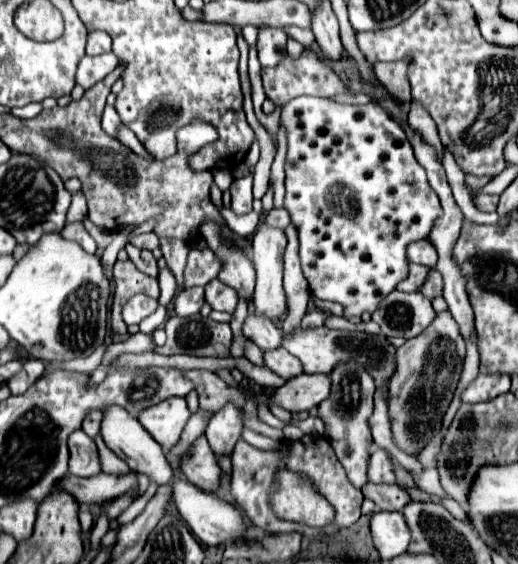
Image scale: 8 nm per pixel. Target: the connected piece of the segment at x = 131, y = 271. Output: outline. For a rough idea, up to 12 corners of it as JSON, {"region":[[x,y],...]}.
{"region":[[130,260],[114,264],[112,330],[126,334],[122,306],[160,296],[158,280]]}

